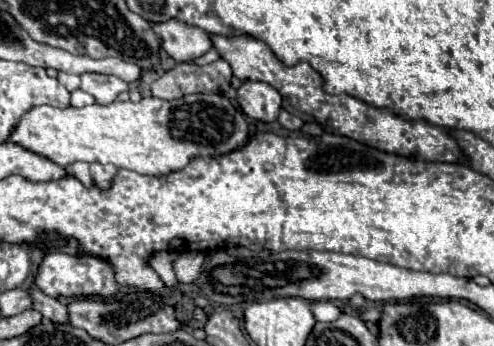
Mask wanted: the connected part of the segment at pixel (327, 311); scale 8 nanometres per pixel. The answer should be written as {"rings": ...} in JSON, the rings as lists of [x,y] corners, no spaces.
{"rings":[[[321,300],[321,302],[315,302],[313,304],[313,316],[319,322],[333,322],[333,320],[337,320],[341,316],[341,310],[333,302]]]}

